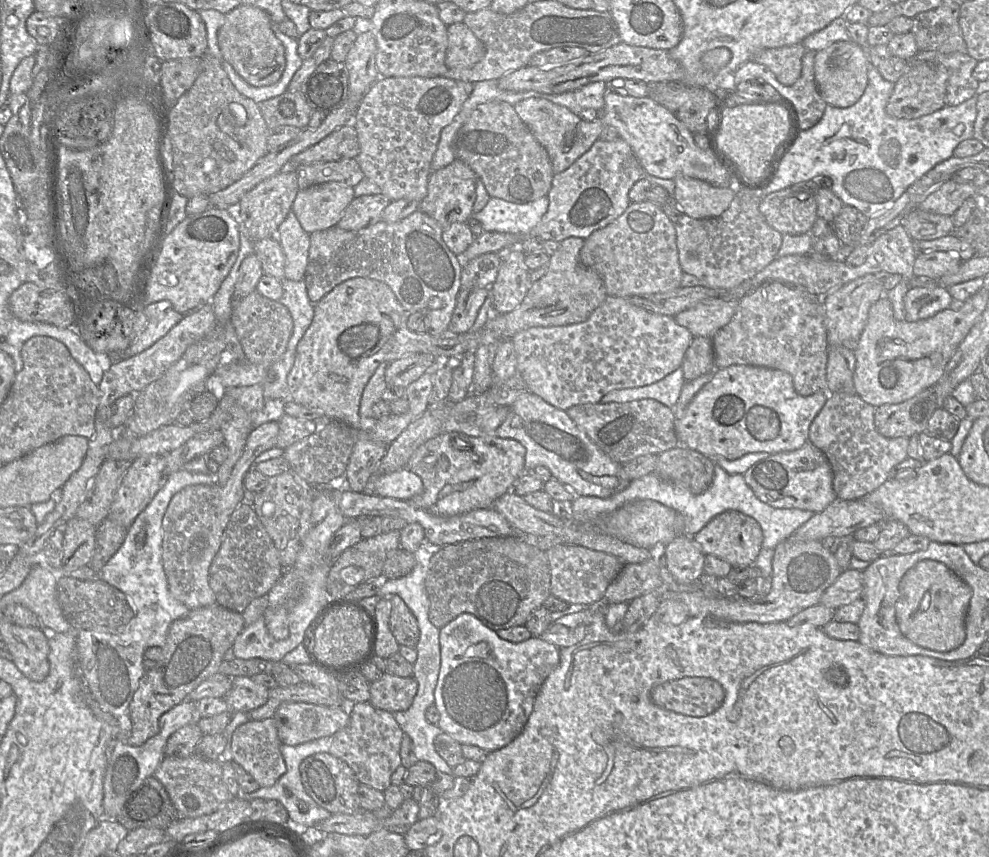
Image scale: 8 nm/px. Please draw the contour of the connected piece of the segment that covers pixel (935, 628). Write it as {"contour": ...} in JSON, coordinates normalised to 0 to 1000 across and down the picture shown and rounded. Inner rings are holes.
{"contour":[[[933,653],[919,664],[909,680],[906,725],[911,739],[932,756],[960,761],[976,748],[976,720],[983,697],[982,686],[953,657]]]}

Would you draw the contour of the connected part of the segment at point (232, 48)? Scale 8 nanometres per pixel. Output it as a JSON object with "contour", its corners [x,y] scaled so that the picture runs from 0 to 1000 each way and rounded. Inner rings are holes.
{"contour":[[[242,6],[228,18],[226,27],[220,35],[220,54],[224,67],[251,98],[257,102],[278,98],[285,89],[288,81],[288,60],[285,50],[275,36],[275,25],[271,15],[257,6]]]}

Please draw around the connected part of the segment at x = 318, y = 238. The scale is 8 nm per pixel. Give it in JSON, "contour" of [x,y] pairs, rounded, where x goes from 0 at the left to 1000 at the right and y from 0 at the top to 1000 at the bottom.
{"contour":[[[421,245],[402,259],[384,256],[363,268],[348,268],[339,263],[312,273],[311,306],[306,323],[312,350],[320,355],[339,334],[352,326],[374,324],[392,333],[403,354],[414,365],[426,363],[430,368],[432,386],[436,391],[453,385],[466,338],[467,306],[449,284],[448,268],[441,257]]]}

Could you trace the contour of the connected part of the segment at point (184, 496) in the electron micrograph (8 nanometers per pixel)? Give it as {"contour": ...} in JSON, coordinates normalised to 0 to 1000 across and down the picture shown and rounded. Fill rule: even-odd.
{"contour":[[[280,491],[256,499],[243,534],[226,566],[193,566],[174,580],[164,608],[164,658],[172,692],[192,712],[219,704],[211,684],[212,659],[222,639],[234,600],[250,583],[246,565],[248,554],[255,544],[258,544],[258,536],[264,529],[279,520],[281,506]]]}

